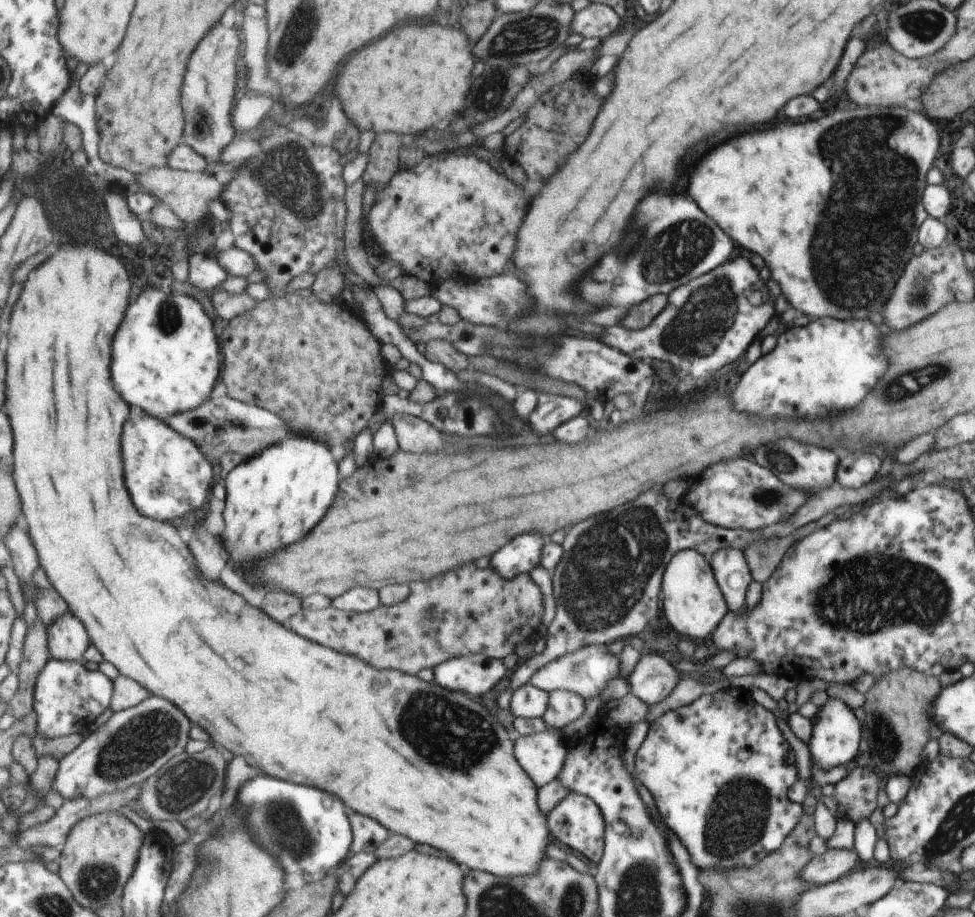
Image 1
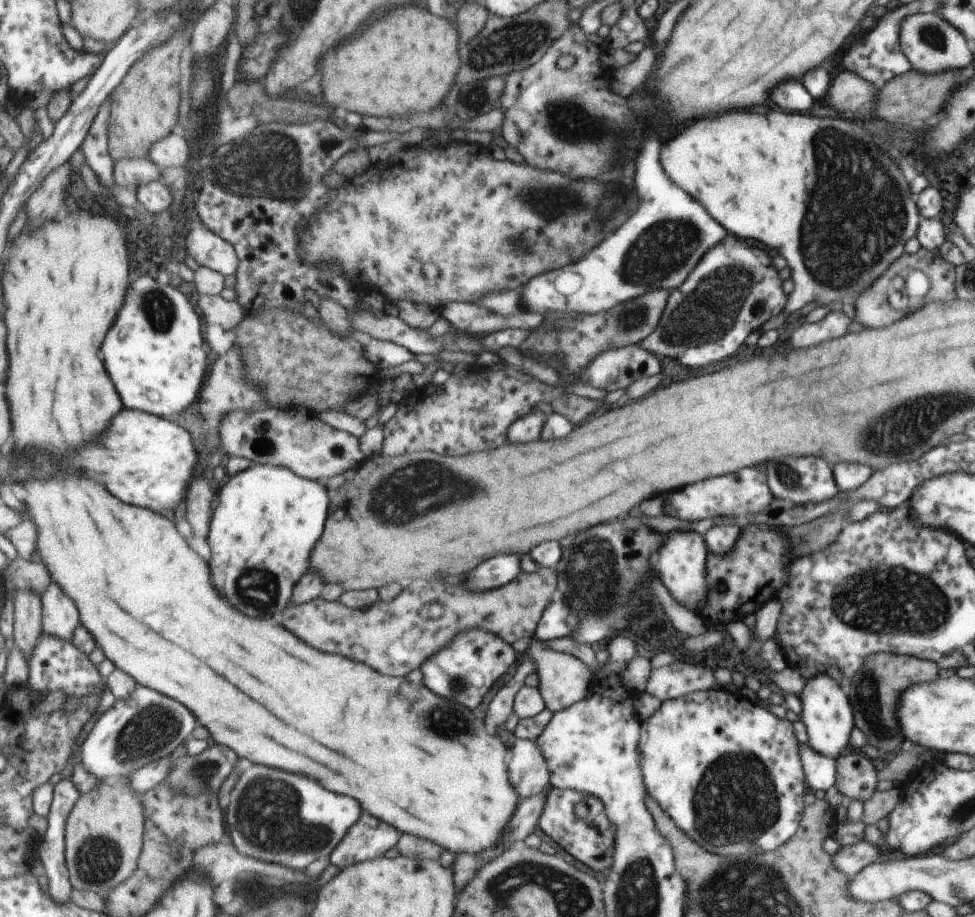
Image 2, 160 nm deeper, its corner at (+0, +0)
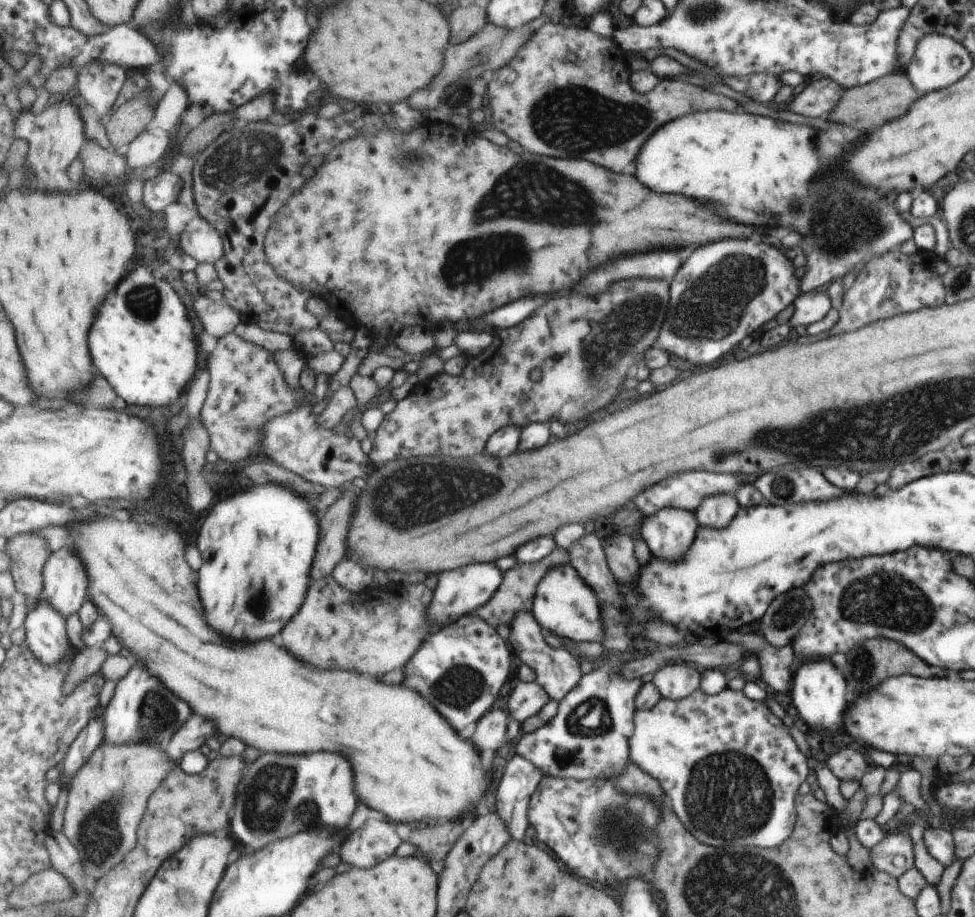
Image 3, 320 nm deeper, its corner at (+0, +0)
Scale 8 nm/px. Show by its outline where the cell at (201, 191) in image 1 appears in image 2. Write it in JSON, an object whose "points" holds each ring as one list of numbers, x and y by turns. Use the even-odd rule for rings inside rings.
{"points":[[124,158,114,161,114,179,120,187,133,188,137,184,139,188,153,181,163,182,160,169,151,159]]}

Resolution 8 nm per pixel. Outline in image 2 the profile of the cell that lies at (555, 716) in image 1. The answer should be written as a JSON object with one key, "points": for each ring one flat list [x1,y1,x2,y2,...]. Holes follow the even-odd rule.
{"points":[[536,634,531,638,532,641,528,646,526,658,536,663,537,673,540,676,539,687,547,703,546,708,549,708,555,714,573,704,588,691,589,686,591,686,592,674,590,668,578,658,556,651,554,648,547,648,545,641,537,637]]}

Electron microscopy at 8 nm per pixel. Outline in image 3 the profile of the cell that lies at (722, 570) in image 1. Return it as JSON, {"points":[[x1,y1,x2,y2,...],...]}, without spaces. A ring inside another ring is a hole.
{"points":[[719,493,701,499,697,512,693,512,696,521,709,528,723,528,735,516,739,506,735,497,729,493]]}

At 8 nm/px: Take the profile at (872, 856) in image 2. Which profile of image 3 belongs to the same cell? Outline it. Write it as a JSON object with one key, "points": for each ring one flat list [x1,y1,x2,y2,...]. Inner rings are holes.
{"points":[[889,833,870,850,872,868,896,879,913,867,913,844,909,835]]}

